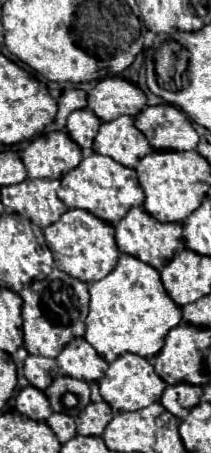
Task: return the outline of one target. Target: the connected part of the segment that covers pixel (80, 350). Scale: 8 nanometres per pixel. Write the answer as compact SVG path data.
M75 337L59 351L59 357L55 357L55 367L59 369L59 375L65 377L99 381L107 369L107 363L83 337Z

